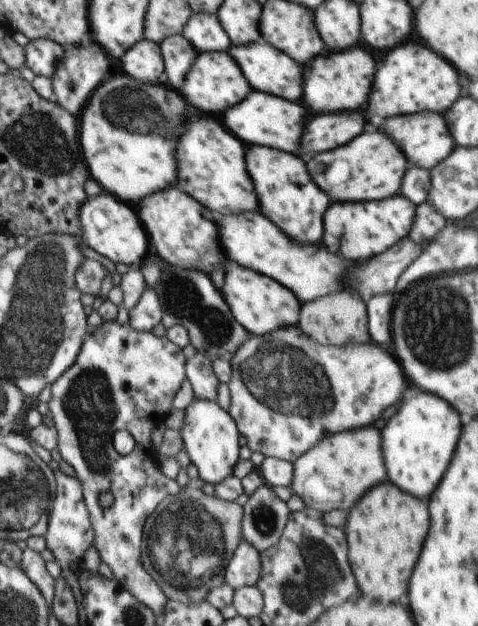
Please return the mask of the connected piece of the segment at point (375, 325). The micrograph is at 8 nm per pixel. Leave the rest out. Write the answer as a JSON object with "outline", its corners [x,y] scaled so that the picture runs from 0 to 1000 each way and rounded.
{"outline":[[[791,471],[778,474],[766,490],[770,490],[770,532],[774,532],[776,548],[820,554],[820,538],[816,538],[816,497],[820,497],[820,471]]]}

